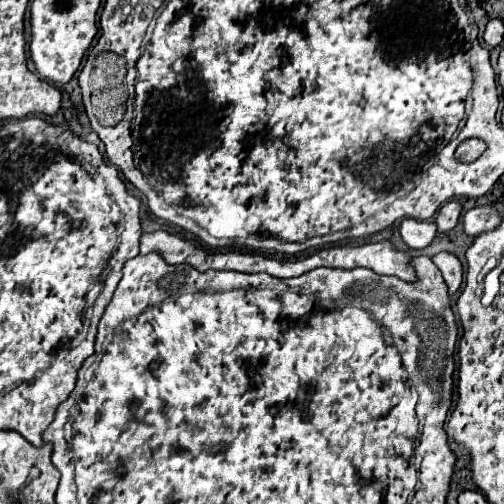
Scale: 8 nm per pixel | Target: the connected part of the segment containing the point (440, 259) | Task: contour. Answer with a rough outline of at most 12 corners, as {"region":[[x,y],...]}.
{"region":[[439,252],[433,262],[455,294],[463,282],[463,266],[451,252]]}

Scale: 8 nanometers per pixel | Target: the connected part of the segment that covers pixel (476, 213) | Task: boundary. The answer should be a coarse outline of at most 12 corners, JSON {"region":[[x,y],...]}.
{"region":[[475,206],[463,216],[469,236],[489,232],[501,222],[493,206]]}

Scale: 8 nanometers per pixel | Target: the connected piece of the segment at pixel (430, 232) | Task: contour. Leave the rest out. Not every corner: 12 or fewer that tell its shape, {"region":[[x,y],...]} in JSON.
{"region":[[413,218],[401,222],[401,238],[413,250],[429,246],[437,234],[435,222]]}

